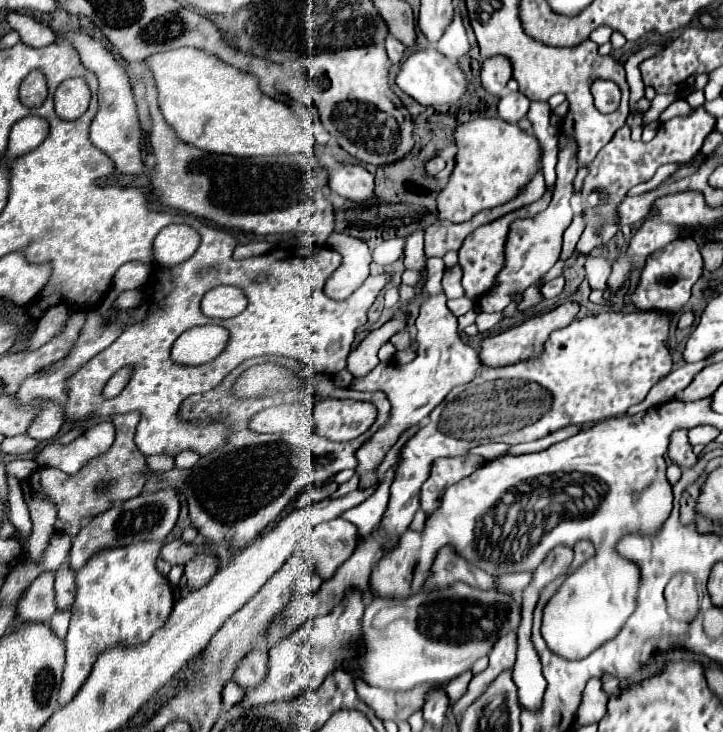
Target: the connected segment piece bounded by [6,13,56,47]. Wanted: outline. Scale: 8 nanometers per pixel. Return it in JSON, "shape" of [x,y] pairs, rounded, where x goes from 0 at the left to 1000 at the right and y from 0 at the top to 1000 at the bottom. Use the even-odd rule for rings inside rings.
{"shape":[[[11,18],[8,29],[14,31],[17,40],[22,40],[28,45],[30,59],[36,59],[41,64],[61,64],[61,61],[69,61],[77,53],[75,42],[66,34],[58,34],[55,29],[47,29],[44,23]]]}

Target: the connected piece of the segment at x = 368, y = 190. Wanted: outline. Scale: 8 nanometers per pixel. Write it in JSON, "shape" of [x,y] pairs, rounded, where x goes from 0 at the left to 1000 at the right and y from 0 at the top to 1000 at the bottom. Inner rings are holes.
{"shape":[[[473,225],[470,231],[456,234],[456,255],[462,264],[492,275],[506,277],[520,272],[517,266],[517,239],[501,225]]]}

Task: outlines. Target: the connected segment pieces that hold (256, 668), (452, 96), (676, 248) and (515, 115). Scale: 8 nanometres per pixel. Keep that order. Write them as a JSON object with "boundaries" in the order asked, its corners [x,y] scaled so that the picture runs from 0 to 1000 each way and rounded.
{"boundaries":[[[[349,887],[324,917],[324,930],[337,941],[351,941],[371,922],[371,889]]],[[[598,64],[586,70],[575,70],[559,86],[553,86],[553,100],[548,105],[548,113],[559,127],[573,133],[581,143],[595,143],[595,146],[628,143],[639,135],[639,130],[647,122],[647,108],[645,108],[645,100],[636,94],[636,89],[628,83],[620,83],[611,72],[606,72]]],[[[952,324],[935,327],[896,351],[893,365],[888,367],[885,387],[871,400],[871,408],[885,425],[913,425],[935,430],[952,414],[957,403],[957,389],[968,381],[968,376],[971,376],[971,346],[963,329]]],[[[719,124],[700,127],[689,141],[689,157],[703,168],[716,168],[728,160],[733,149],[733,135],[725,133]]]]}

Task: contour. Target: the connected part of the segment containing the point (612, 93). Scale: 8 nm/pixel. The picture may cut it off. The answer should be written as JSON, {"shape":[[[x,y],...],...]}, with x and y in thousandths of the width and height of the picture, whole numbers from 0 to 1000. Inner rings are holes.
{"shape":[[[827,108],[819,113],[819,133],[830,154],[846,154],[858,143],[858,122],[849,111]]]}

